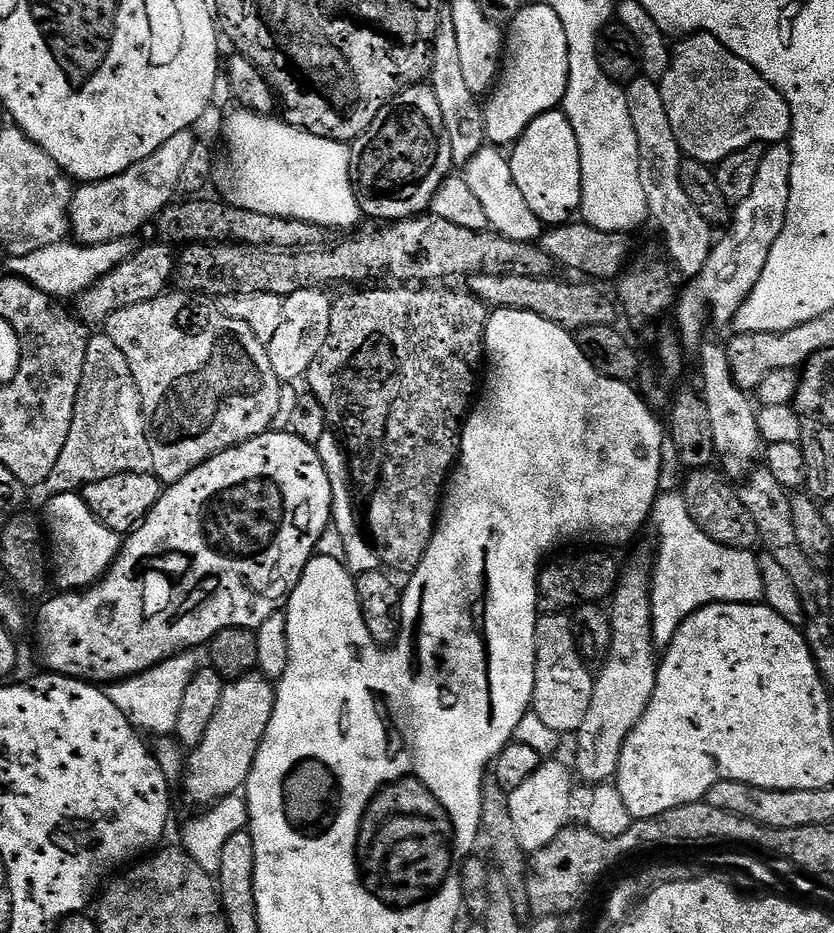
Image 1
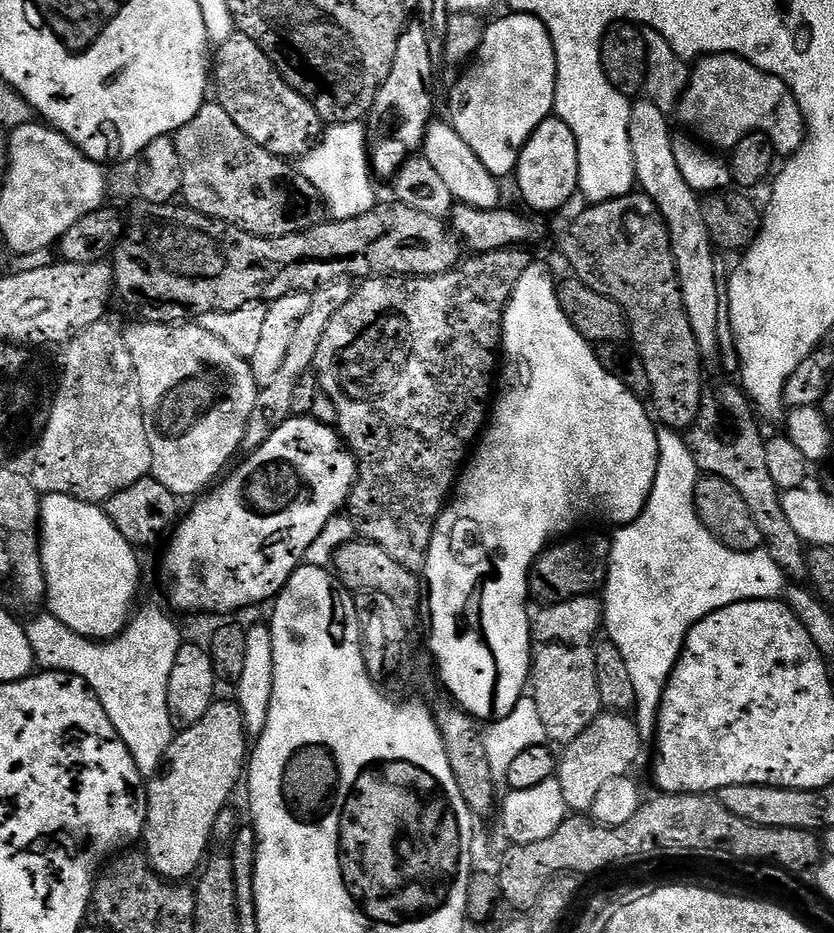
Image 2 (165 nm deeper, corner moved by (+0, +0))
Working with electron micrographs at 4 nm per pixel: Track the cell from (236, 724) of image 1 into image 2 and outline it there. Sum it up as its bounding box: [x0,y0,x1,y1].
[142,698,250,882]

